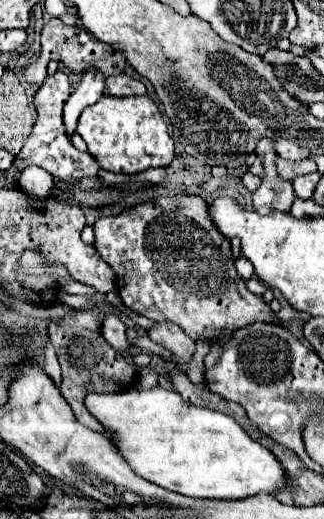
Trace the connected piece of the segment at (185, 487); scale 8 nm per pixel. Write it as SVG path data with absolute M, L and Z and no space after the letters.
M153 387L149 391L127 389L125 393L87 393L85 407L105 425L105 429L109 429L109 439L121 449L129 467L133 467L139 477L169 491L203 499L241 499L259 493L275 495L279 489L285 491L287 487L281 463L269 449L253 441L233 417L185 403L173 389Z

